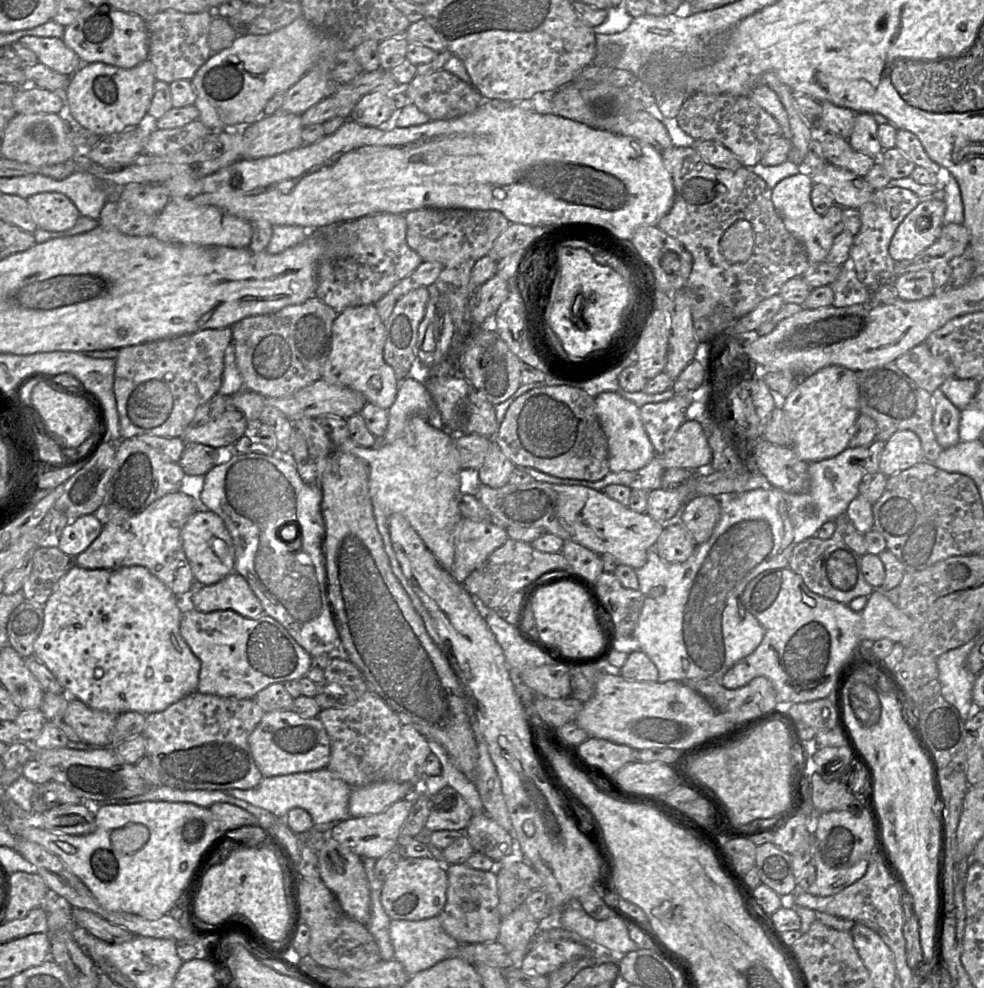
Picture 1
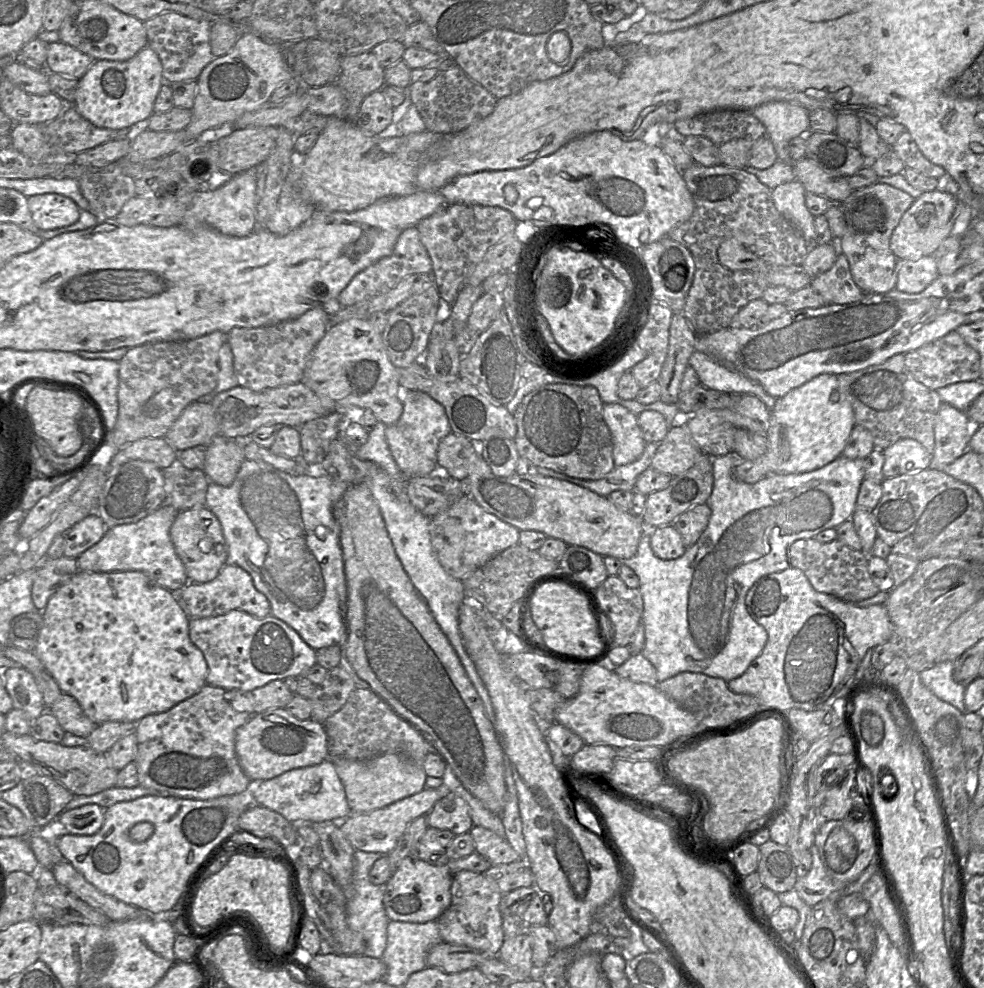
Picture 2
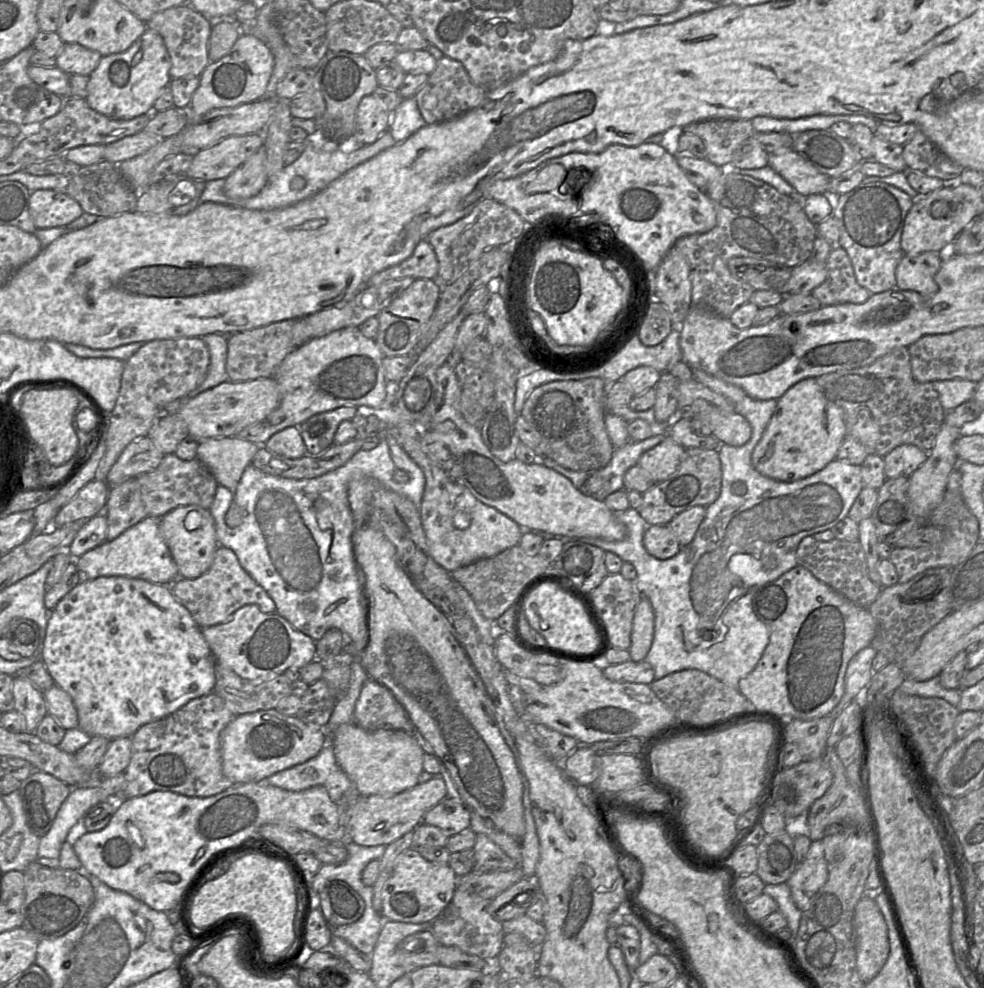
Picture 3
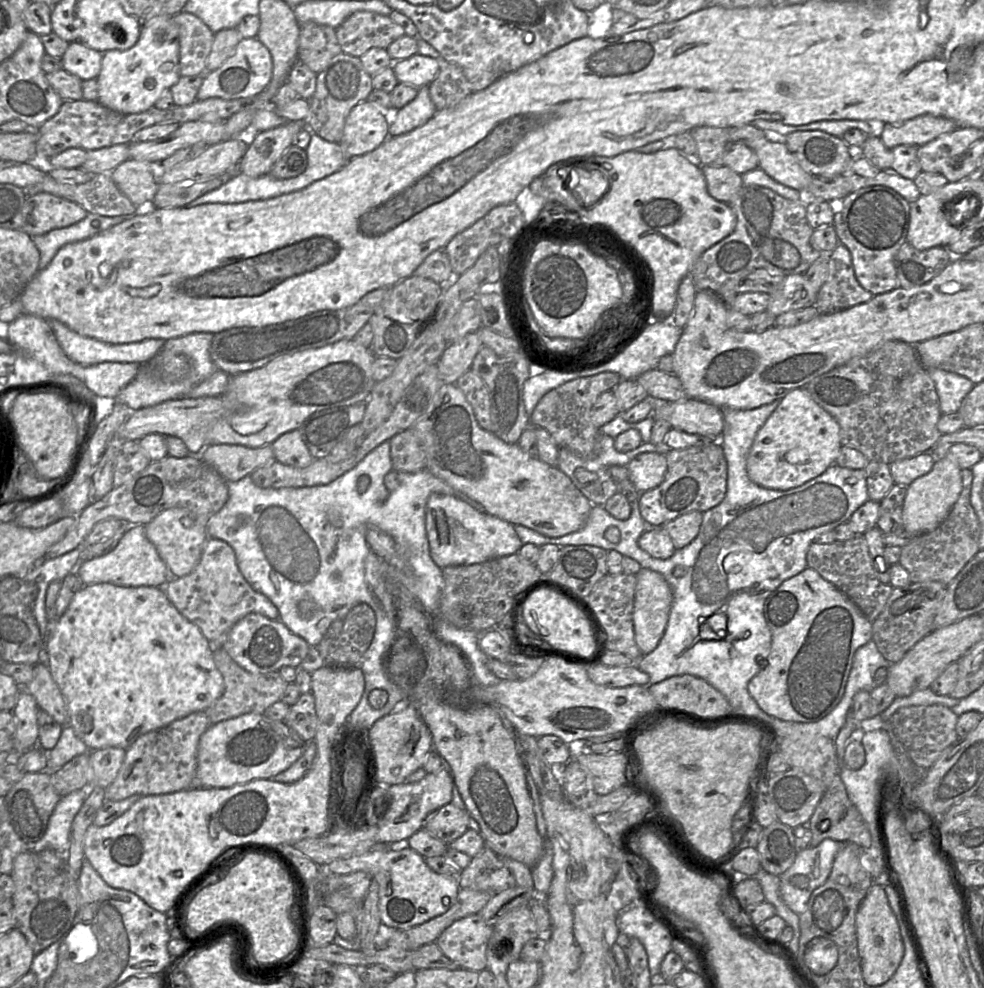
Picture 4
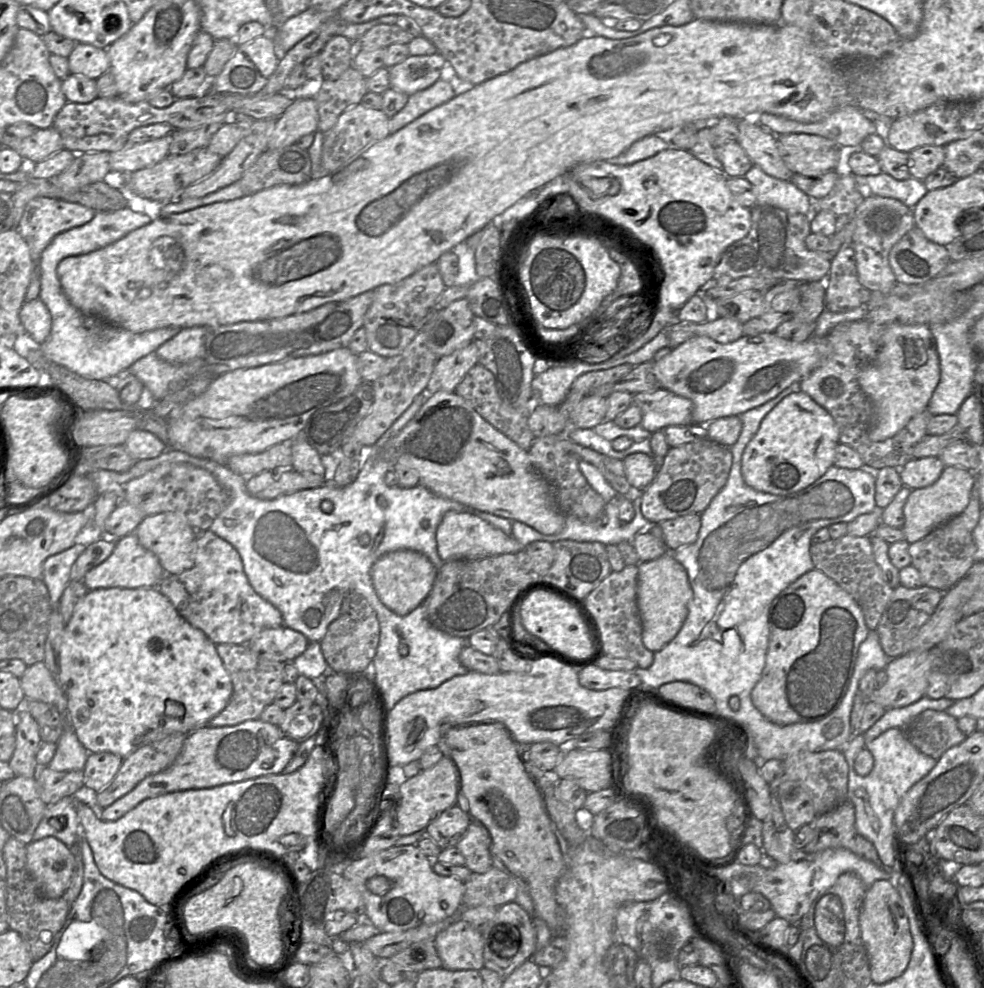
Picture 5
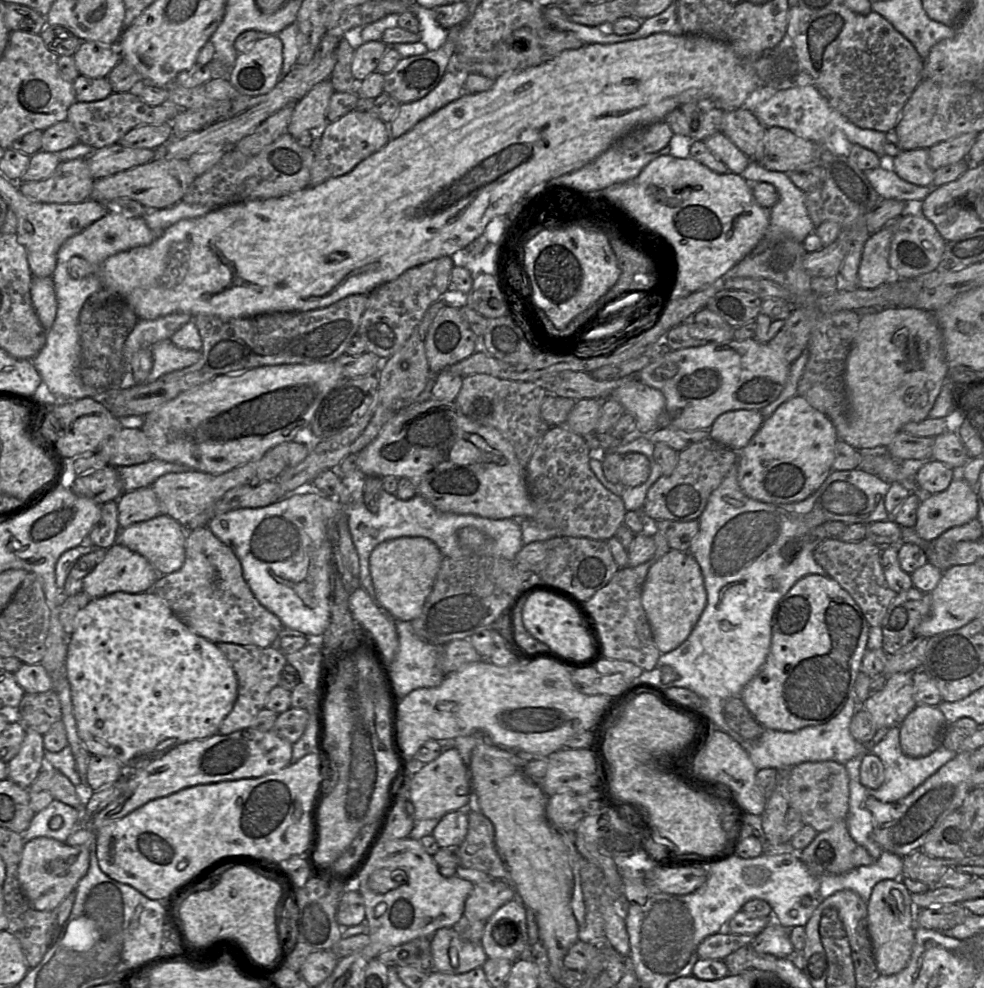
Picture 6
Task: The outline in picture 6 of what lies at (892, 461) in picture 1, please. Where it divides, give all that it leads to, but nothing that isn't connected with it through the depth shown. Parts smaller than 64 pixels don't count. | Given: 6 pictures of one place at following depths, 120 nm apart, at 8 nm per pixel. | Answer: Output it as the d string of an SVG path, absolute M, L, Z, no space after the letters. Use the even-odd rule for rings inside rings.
M929 459L915 475L915 482L926 494L935 494L948 488L954 479L954 469L944 463Z

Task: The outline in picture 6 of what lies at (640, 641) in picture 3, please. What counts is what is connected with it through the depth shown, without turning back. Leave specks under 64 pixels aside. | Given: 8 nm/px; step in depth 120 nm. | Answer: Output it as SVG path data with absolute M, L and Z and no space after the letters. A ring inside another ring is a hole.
M670 549L648 570L641 603L659 651L664 654L680 646L690 635L707 604L704 578L695 558L689 552Z

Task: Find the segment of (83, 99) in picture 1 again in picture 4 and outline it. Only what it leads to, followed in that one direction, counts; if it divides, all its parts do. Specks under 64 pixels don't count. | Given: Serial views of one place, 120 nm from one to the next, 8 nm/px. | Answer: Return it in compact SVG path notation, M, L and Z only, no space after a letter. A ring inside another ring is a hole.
M156 16L141 27L140 37L133 47L103 53L101 71L96 79L98 102L124 114L140 113L154 107L162 94L181 77L178 33L173 16Z

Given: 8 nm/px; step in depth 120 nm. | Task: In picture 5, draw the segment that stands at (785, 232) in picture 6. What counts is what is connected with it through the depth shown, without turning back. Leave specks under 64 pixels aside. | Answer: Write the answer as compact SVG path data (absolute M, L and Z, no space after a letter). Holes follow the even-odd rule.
M753 165L743 177L752 184L756 205L769 205L811 216L813 200L791 180L772 177L756 165Z

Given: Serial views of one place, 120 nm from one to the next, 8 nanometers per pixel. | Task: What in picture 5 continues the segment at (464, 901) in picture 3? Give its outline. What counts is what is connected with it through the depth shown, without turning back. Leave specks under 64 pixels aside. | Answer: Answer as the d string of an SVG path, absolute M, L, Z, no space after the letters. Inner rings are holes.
M457 919L435 937L442 967L449 970L480 970L484 966L483 935L469 922Z

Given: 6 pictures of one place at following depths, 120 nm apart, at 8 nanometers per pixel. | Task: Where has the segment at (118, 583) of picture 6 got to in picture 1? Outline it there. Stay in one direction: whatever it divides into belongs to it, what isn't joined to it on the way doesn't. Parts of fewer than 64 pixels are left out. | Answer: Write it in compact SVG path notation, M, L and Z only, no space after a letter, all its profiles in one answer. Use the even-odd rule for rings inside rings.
M178 490L153 501L137 514L104 519L99 536L86 550L75 557L75 564L86 569L143 566L163 582L174 595L184 594L191 589L195 580L183 550L181 531L198 508L198 500Z

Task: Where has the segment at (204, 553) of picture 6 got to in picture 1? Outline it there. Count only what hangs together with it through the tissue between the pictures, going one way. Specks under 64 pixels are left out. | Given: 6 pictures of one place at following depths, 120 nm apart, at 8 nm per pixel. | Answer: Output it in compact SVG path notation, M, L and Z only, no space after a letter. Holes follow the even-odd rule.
M234 571L215 584L201 587L192 600L194 609L201 612L232 610L246 618L259 618L264 613L249 584Z

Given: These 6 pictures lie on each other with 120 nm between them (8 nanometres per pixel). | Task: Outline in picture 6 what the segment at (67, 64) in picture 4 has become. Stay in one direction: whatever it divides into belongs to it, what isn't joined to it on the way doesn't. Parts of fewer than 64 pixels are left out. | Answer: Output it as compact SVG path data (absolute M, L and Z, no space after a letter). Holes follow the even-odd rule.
M82 41L73 59L81 75L90 78L106 78L122 58L116 46Z

